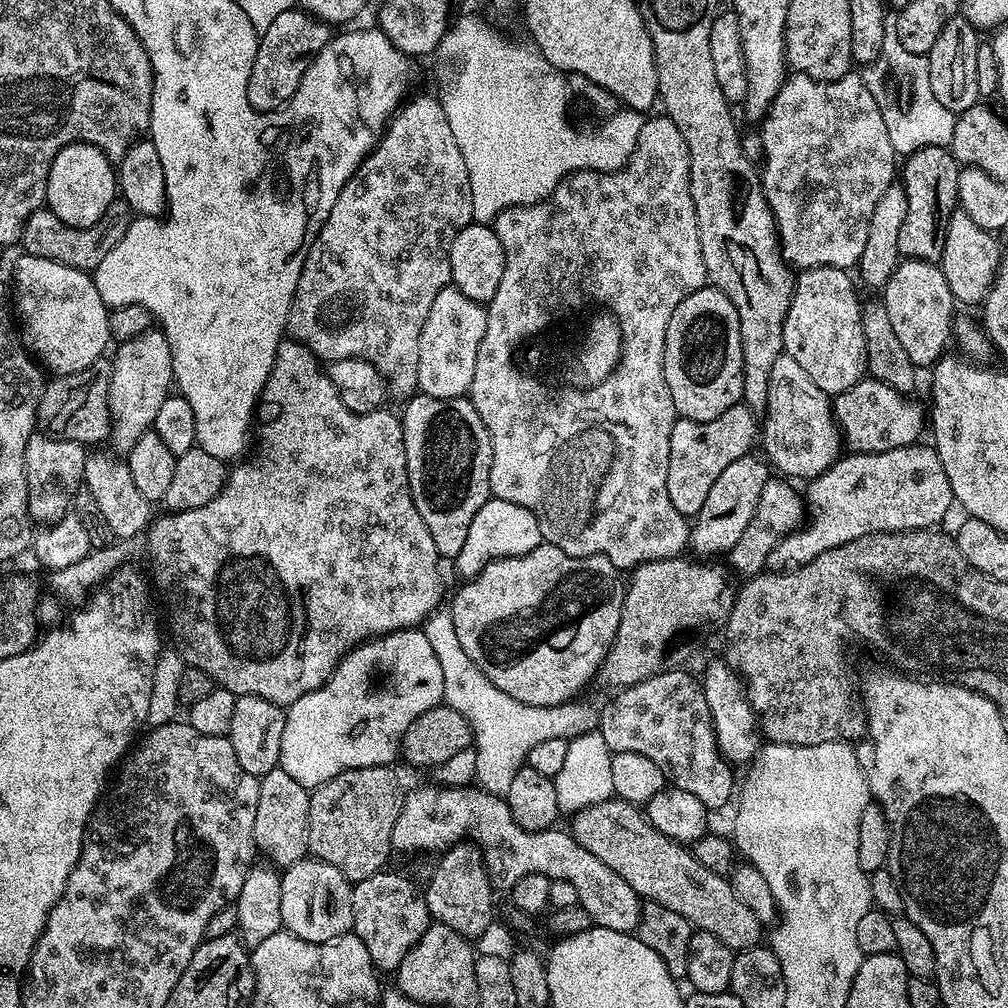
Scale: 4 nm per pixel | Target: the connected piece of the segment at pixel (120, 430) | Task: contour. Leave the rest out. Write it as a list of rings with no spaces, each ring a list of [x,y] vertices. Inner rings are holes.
[[[156,326],[138,334],[138,338],[123,341],[117,348],[120,349],[116,356],[111,357],[112,373],[108,387],[108,405],[112,411],[110,448],[113,453],[126,454],[134,450],[134,442],[138,442],[138,438],[152,428],[162,402],[166,402],[173,391],[172,355],[170,342]]]

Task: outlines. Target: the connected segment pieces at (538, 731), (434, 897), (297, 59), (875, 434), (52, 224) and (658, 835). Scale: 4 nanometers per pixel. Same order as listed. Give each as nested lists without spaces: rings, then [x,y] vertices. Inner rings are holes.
[[[441,606],[424,621],[422,631],[430,642],[434,654],[438,654],[438,666],[442,666],[443,703],[458,710],[462,718],[472,728],[474,747],[477,752],[477,770],[475,783],[485,792],[502,796],[510,790],[510,782],[520,768],[525,767],[530,750],[547,739],[564,739],[572,741],[576,736],[597,731],[600,727],[600,714],[594,707],[581,702],[559,704],[556,708],[530,706],[510,698],[462,650],[458,642],[458,633],[454,630],[454,618],[447,607]]]
[[[461,842],[449,848],[439,857],[436,869],[423,889],[428,915],[435,923],[450,926],[458,934],[475,938],[494,923],[492,916],[492,895],[494,889],[484,865],[484,856],[472,842]]]
[[[296,6],[279,15],[265,32],[259,33],[254,66],[250,70],[248,79],[248,101],[252,109],[255,112],[264,112],[264,106],[270,106],[264,102],[264,78],[266,78],[264,72],[266,70],[286,70],[292,66],[302,68],[302,62],[304,62],[302,58],[308,58],[308,56],[312,64],[316,55],[326,47],[333,35],[333,29],[324,21]],[[278,66],[284,66],[284,68],[278,68]]]
[[[871,378],[859,380],[850,390],[835,393],[832,414],[845,445],[852,452],[885,452],[917,443],[926,432],[926,408],[911,395]]]
[[[122,198],[112,200],[106,214],[102,214],[102,218],[98,218],[98,222],[94,222],[94,226],[85,228],[66,226],[66,222],[62,222],[62,218],[58,218],[45,206],[34,214],[30,214],[30,218],[24,223],[19,243],[24,244],[23,251],[27,255],[50,258],[62,266],[70,266],[77,268],[79,272],[92,274],[95,273],[98,262],[102,262],[102,258],[106,258],[106,254],[110,254],[110,250],[114,250],[114,246],[118,246],[118,238],[122,238],[122,234],[126,234],[129,219],[128,203]]]
[[[611,798],[590,805],[571,817],[570,831],[578,846],[586,846],[594,858],[606,862],[614,874],[626,878],[645,901],[682,914],[693,929],[714,934],[733,953],[745,952],[761,943],[762,925],[747,906],[742,906],[725,877],[706,870],[685,845],[666,838],[637,805]]]

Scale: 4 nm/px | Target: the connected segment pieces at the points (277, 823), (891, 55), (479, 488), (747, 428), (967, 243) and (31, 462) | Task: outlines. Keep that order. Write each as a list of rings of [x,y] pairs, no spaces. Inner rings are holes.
[[[284,768],[270,770],[265,776],[259,777],[258,814],[254,814],[254,838],[261,856],[267,863],[283,870],[294,866],[299,860],[309,855],[308,851],[308,819],[310,818],[310,792]]]
[[[889,30],[882,42],[882,54],[878,54],[875,62],[863,69],[862,75],[864,85],[870,90],[870,94],[874,94],[874,102],[878,102],[882,110],[882,122],[886,122],[886,134],[890,134],[890,142],[897,154],[911,154],[926,146],[943,148],[951,145],[956,116],[950,110],[946,110],[946,106],[942,106],[942,102],[934,98],[934,90],[930,90],[927,56],[910,54],[910,50],[906,50],[906,46],[898,42],[895,31]]]
[[[417,394],[403,408],[408,485],[414,506],[418,506],[418,514],[426,522],[438,554],[455,558],[466,543],[474,514],[490,499],[490,434],[468,398],[451,400]]]
[[[741,402],[730,406],[726,414],[718,414],[718,418],[710,422],[677,418],[674,430],[670,430],[670,470],[666,470],[666,490],[678,514],[696,517],[722,470],[726,470],[730,462],[738,462],[738,458],[753,451],[752,443],[758,440],[756,416],[753,409]]]
[[[959,210],[950,214],[950,222],[946,226],[946,242],[942,246],[942,258],[938,261],[938,266],[957,305],[983,305],[1000,265],[1002,249],[996,240],[999,239],[993,233],[982,230],[982,226],[975,224],[970,214]]]
[[[33,431],[30,442],[26,442],[26,486],[28,487],[28,513],[37,525],[53,524],[71,509],[76,491],[84,483],[84,467],[88,452],[85,445],[73,440],[63,440]]]

